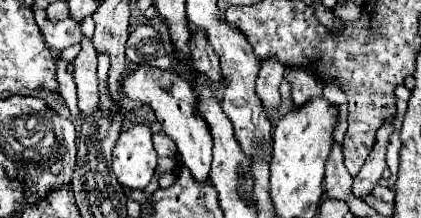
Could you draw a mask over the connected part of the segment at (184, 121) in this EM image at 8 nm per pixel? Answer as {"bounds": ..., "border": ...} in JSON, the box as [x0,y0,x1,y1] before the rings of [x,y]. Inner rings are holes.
{"bounds":[120,65,212,181],"border":[[[144,65],[144,67],[136,67],[134,71],[130,71],[128,75],[122,77],[122,85],[120,91],[132,99],[132,101],[140,101],[150,105],[156,111],[156,117],[160,121],[160,125],[164,127],[164,133],[176,143],[180,157],[184,159],[184,165],[192,171],[196,181],[206,181],[208,173],[210,173],[210,161],[212,161],[212,135],[208,133],[208,125],[204,125],[204,117],[200,117],[200,113],[196,113],[196,91],[192,81],[188,79],[172,79],[170,87],[158,87],[158,69],[156,71],[148,71],[148,67],[152,65]]]}

